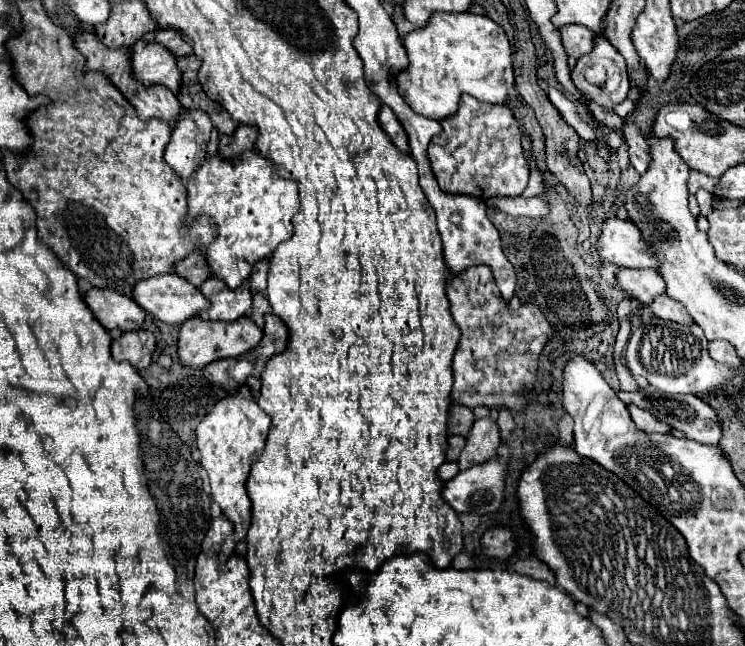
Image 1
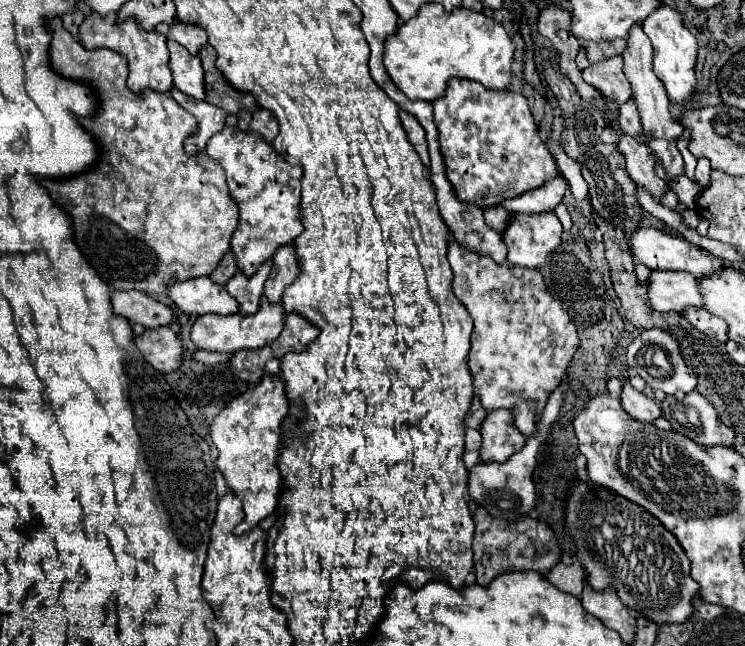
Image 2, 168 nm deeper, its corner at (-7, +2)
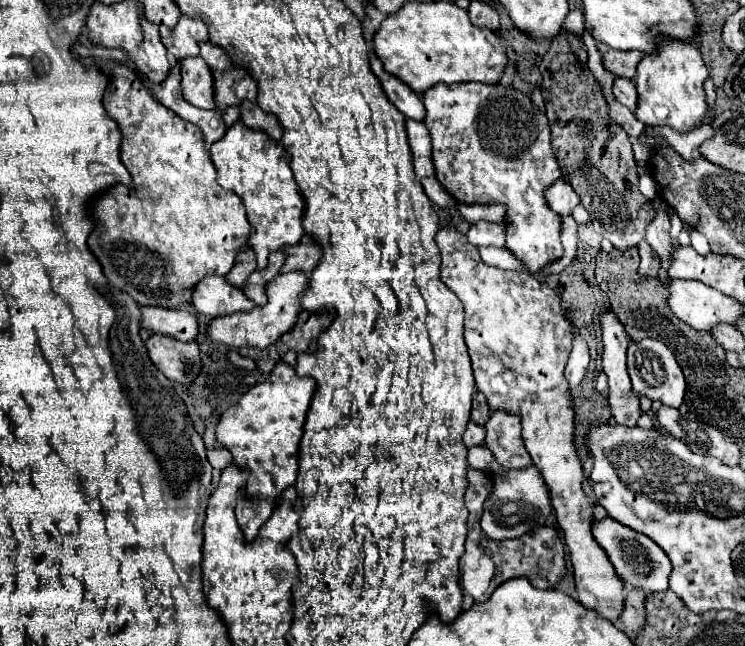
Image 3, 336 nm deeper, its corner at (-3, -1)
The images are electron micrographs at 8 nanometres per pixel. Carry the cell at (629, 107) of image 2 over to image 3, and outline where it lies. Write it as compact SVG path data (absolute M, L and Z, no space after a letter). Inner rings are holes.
M617 77L615 85L613 85L613 93L615 93L617 101L627 105L631 111L637 109L637 91L635 91L635 83L631 79Z

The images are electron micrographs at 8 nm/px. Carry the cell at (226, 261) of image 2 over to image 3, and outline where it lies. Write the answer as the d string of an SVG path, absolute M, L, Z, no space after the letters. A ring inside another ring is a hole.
M247 247L247 249L243 249L243 251L237 255L235 265L233 265L233 269L227 273L225 279L227 279L229 283L233 283L235 287L243 287L245 281L247 281L247 277L249 277L255 269L257 269L255 255L253 255L253 251Z

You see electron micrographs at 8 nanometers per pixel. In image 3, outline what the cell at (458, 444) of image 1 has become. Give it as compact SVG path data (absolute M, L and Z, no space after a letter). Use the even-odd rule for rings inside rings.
M471 421L471 423L467 425L467 431L465 431L465 435L463 435L463 441L465 441L467 447L483 445L483 441L485 441L485 427Z

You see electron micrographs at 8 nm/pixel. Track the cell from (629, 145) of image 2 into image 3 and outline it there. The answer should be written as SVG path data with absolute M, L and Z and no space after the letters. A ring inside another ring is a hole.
M659 211L655 213L655 219L649 223L647 227L647 235L645 239L649 241L649 245L659 253L661 257L661 269L659 269L659 279L665 287L669 287L669 275L667 275L667 269L669 269L669 259L675 251L675 245L669 237L669 215L665 211Z

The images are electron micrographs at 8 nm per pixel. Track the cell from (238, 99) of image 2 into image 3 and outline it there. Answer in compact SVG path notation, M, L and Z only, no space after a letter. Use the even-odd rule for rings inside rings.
M201 43L201 57L211 67L215 79L215 103L219 109L239 105L245 99L255 103L257 99L255 79L245 69L233 65L225 49L213 43Z

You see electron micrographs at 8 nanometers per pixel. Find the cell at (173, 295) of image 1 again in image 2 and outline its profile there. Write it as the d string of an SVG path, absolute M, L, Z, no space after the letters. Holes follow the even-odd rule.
M191 278L167 286L169 300L183 312L191 316L201 314L235 314L237 302L231 298L223 286L215 284L211 278Z

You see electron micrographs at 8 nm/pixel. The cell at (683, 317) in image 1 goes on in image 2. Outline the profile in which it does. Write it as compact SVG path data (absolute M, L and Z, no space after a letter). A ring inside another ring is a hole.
M685 308L683 316L689 320L689 324L693 324L693 328L707 334L709 338L713 338L717 342L727 340L727 324L721 318L709 314L707 310L703 310L703 308Z

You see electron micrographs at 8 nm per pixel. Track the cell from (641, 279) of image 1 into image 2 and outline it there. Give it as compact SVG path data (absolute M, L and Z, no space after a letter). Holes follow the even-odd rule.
M653 270L647 280L651 308L657 312L681 312L687 306L701 306L697 278L687 272Z

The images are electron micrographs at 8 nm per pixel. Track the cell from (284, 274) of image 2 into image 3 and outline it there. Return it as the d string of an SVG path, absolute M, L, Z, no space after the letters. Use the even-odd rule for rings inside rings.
M307 234L303 236L301 243L283 247L283 251L287 255L287 261L285 261L281 273L303 271L303 273L311 275L313 267L321 261L321 247Z

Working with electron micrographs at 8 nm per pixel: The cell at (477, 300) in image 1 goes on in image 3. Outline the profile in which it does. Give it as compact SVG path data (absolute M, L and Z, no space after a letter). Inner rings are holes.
M445 225L435 235L437 247L441 251L441 279L443 283L461 299L465 305L465 343L469 349L469 357L473 363L473 375L477 389L485 393L489 405L493 409L503 409L509 413L519 413L523 419L523 441L525 447L543 475L551 503L557 515L557 523L563 529L565 543L571 553L571 563L575 569L575 587L579 593L579 603L587 609L597 611L601 617L615 623L623 611L623 581L617 579L605 549L595 541L591 533L593 525L593 507L595 501L583 491L581 483L585 479L581 461L577 457L577 447L573 441L575 435L575 409L573 397L569 391L569 383L563 375L569 353L571 353L571 323L565 319L561 309L561 299L557 293L547 285L537 281L531 273L515 273L491 267L481 261L479 249L467 241L465 235L455 231L453 227Z

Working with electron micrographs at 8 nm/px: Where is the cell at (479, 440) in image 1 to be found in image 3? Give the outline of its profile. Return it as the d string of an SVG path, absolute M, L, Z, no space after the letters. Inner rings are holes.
M493 411L485 423L485 445L503 465L503 469L525 469L533 465L521 437L521 417L509 411Z

